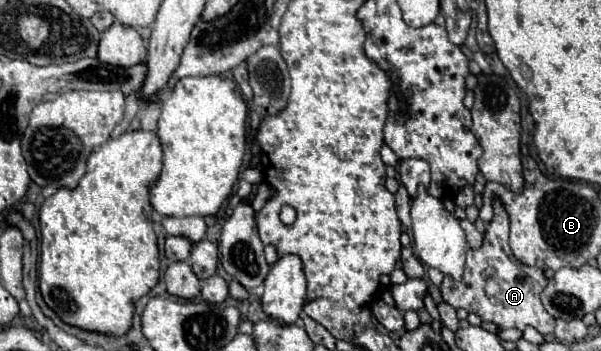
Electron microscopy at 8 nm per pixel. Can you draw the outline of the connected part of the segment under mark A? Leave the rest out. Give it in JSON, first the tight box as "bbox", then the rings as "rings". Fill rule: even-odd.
{"bbox":[441,198,555,334],"rings":[[[495,198],[493,202],[495,216],[487,224],[485,240],[479,250],[467,248],[467,264],[465,264],[465,276],[455,282],[455,280],[443,280],[441,284],[441,294],[447,304],[453,308],[465,308],[467,312],[479,314],[485,322],[493,322],[499,328],[517,328],[525,330],[527,326],[537,328],[541,334],[551,334],[555,326],[555,318],[547,314],[547,310],[541,304],[541,292],[547,284],[543,270],[541,268],[531,268],[525,264],[513,262],[501,248],[499,234],[507,234],[507,212],[503,208],[503,202]]]}

